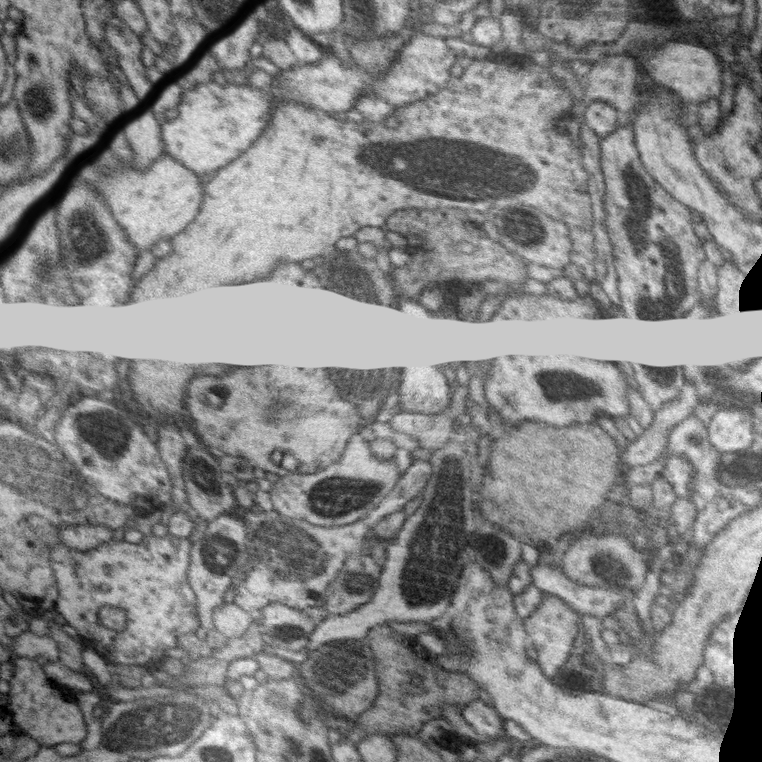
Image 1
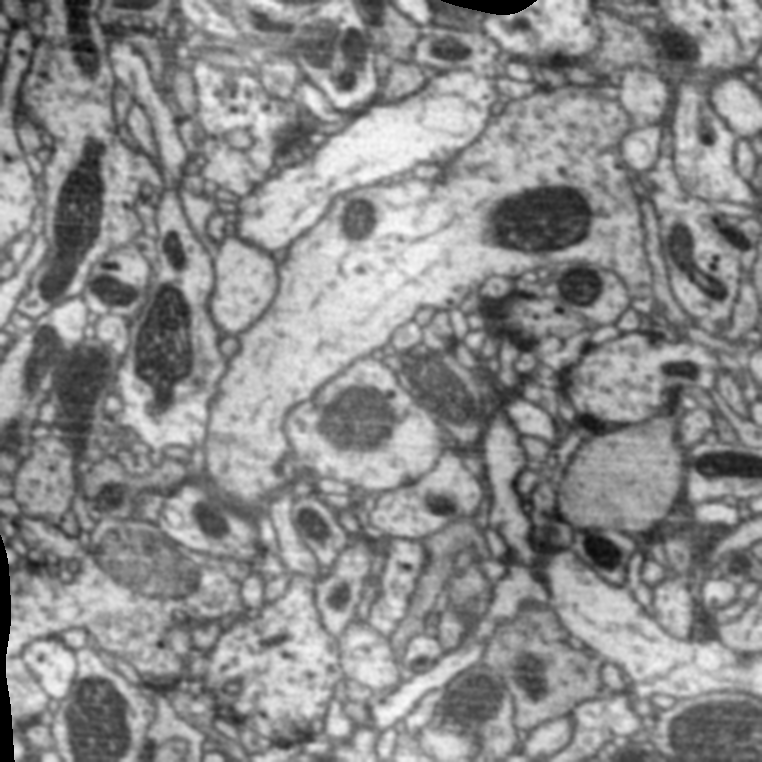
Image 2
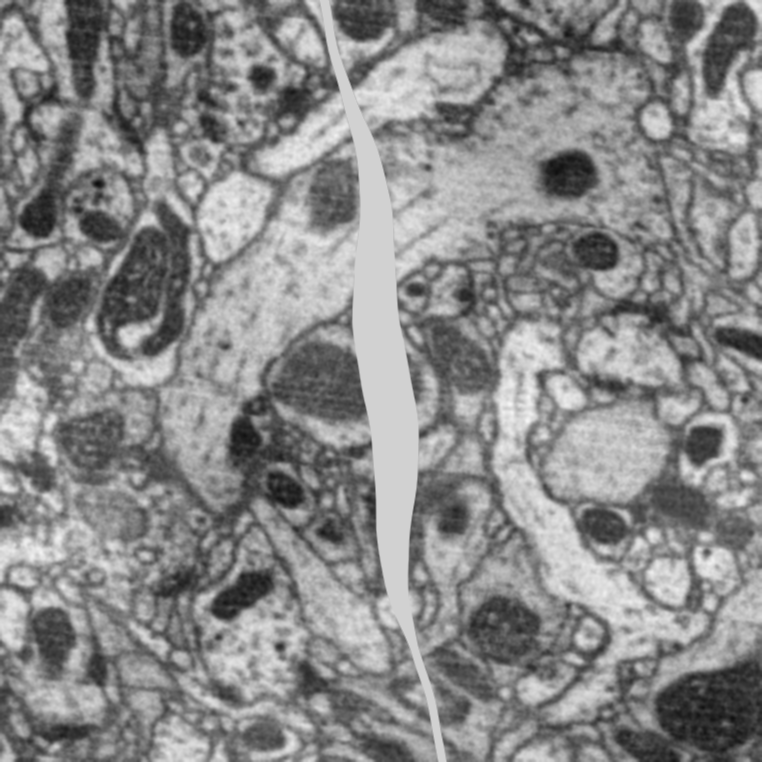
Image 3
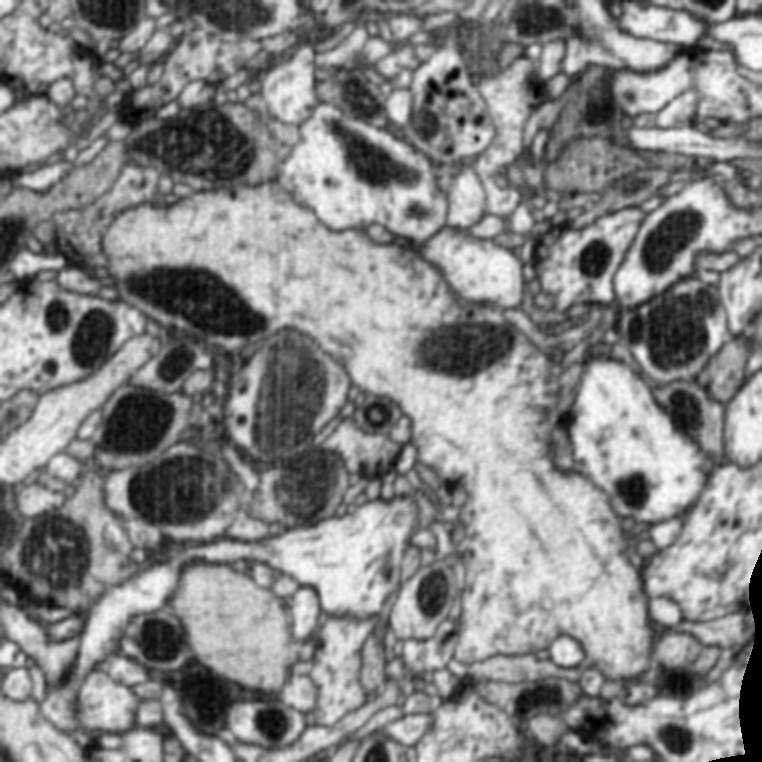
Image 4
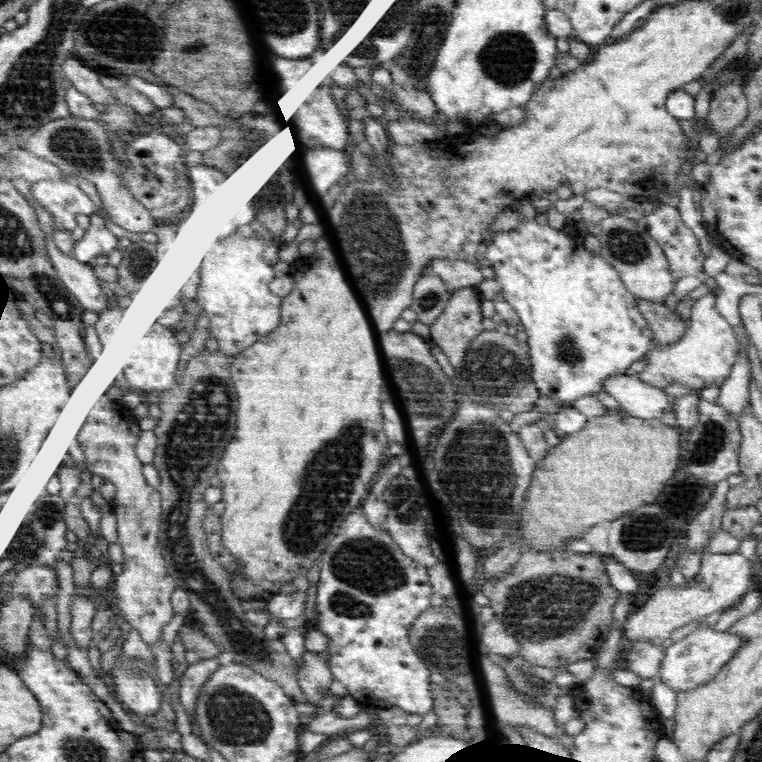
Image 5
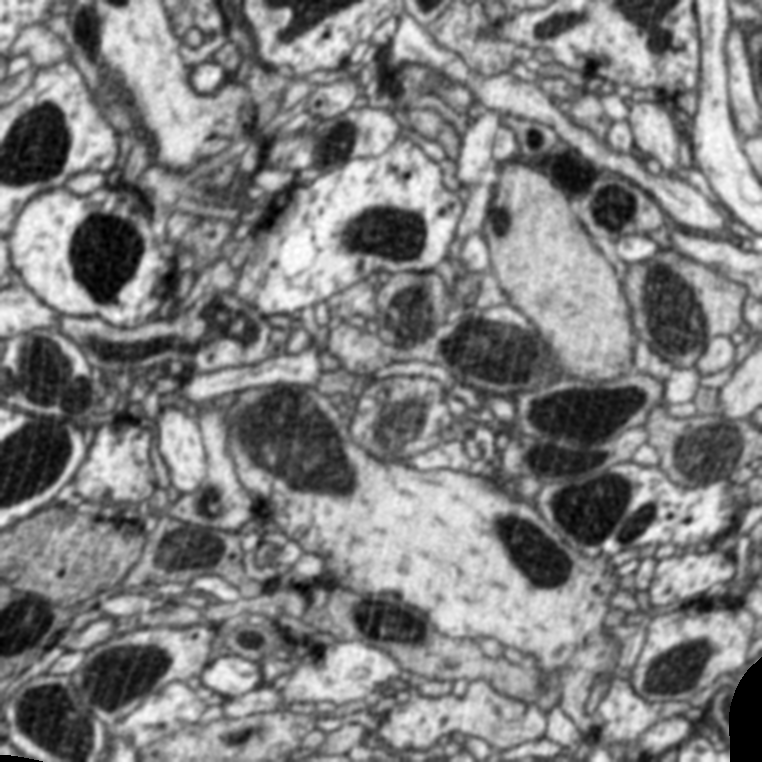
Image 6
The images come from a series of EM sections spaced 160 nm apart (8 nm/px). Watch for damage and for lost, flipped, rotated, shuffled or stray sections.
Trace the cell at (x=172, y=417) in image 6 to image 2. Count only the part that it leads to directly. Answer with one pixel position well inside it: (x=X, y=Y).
(x=247, y=278)

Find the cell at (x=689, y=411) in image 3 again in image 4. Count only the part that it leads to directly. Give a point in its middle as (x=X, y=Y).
(x=299, y=692)

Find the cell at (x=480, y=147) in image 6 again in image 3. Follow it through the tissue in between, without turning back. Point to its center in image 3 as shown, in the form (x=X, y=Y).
(x=568, y=395)

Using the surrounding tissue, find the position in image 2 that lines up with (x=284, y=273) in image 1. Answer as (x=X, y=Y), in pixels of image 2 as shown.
(x=354, y=360)

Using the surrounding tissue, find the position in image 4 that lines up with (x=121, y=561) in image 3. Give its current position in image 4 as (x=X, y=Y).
(x=91, y=195)

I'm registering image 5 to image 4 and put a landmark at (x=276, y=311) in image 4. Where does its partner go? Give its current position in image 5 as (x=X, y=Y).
(x=354, y=386)

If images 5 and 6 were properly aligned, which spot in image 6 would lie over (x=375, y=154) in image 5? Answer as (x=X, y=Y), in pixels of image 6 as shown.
(x=178, y=398)

